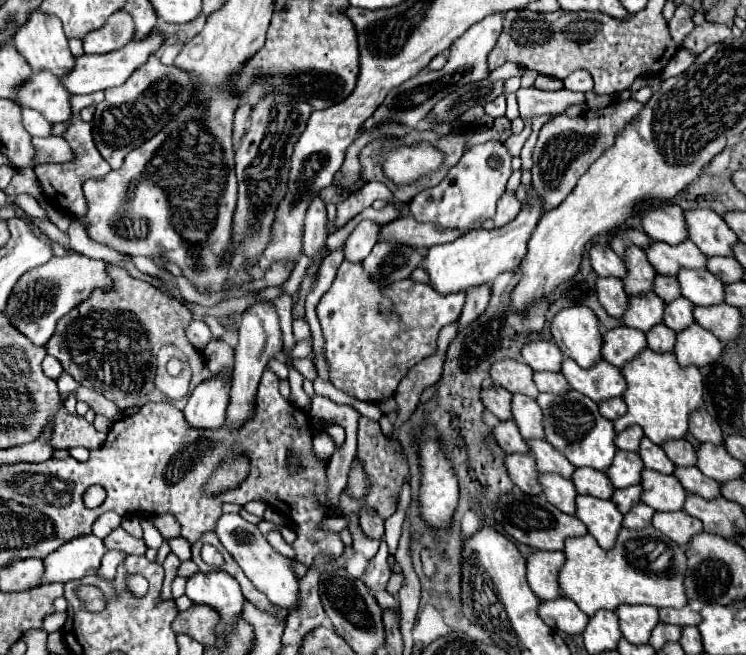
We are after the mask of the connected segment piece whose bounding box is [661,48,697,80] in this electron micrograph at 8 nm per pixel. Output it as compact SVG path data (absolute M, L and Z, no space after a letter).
M681 48L677 54L675 54L675 58L665 66L665 70L663 70L663 80L665 78L671 78L671 76L677 76L677 74L681 74L681 72L685 72L693 62L695 62L695 58L697 58L697 54L695 52L691 52L691 50L687 50L687 48Z

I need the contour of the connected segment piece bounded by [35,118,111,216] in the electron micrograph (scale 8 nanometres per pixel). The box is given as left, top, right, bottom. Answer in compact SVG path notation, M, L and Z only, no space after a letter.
M75 118L71 122L71 126L63 134L63 138L69 142L69 146L71 146L71 150L75 152L77 158L73 162L67 162L67 164L47 164L47 166L39 166L39 168L35 168L35 174L37 174L39 184L41 184L45 196L47 196L47 200L51 204L65 208L73 216L85 216L87 214L87 200L85 200L85 196L81 192L83 182L89 180L89 178L105 176L111 170L111 166L101 158L95 142L93 142L91 124L83 122L81 118Z

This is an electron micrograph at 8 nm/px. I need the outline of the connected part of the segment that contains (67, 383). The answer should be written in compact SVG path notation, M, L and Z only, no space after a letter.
M61 374L61 378L57 380L57 386L59 386L59 394L61 394L61 402L67 400L69 394L75 394L75 390L79 388L79 384L69 376L69 374Z

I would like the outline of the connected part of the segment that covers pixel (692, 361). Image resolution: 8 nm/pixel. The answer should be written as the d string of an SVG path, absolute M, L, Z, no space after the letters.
M693 324L677 334L675 356L681 366L701 368L719 360L719 354L723 354L723 344L699 324Z

